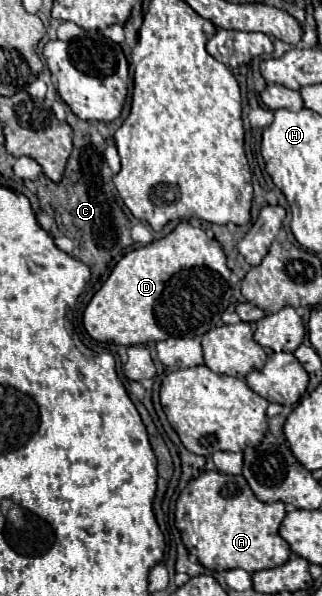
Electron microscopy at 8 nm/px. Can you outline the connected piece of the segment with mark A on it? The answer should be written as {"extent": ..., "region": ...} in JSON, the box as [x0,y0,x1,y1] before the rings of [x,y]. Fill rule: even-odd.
{"extent":[175,471,291,573],"region":[[[203,471],[197,479],[191,479],[181,491],[175,509],[177,529],[185,547],[211,571],[245,569],[255,573],[283,565],[291,557],[287,541],[279,535],[283,517],[283,503],[267,505],[253,495],[245,477],[219,471]]]}

